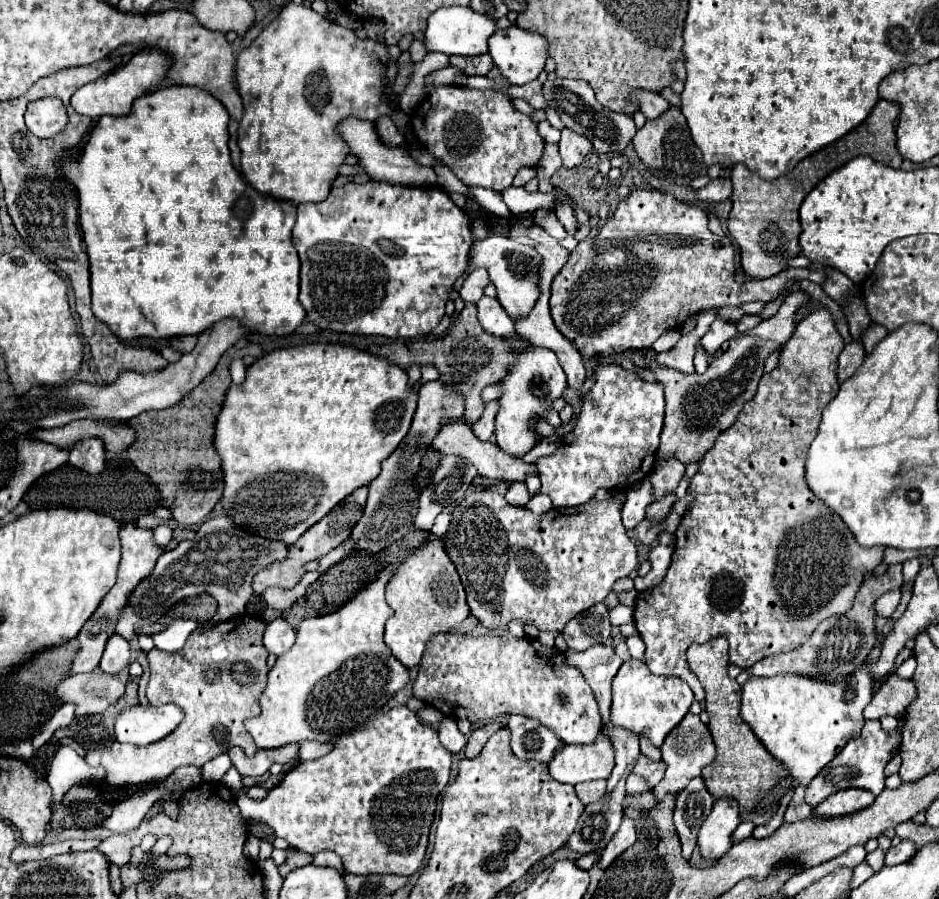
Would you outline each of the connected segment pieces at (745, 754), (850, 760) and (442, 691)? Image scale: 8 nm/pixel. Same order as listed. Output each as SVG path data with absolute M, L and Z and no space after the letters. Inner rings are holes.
M716 637L704 645L692 645L688 649L688 667L700 679L706 691L706 713L710 717L708 729L716 743L716 759L702 771L706 789L714 797L732 797L740 805L740 817L756 825L768 823L782 797L794 787L794 781L784 773L780 763L770 757L762 743L754 737L750 727L740 721L740 685L728 677L728 643L724 637Z
M898 719L898 727L892 733L886 733L878 721L866 721L862 733L858 739L850 739L846 747L832 759L806 787L806 801L816 807L820 805L828 795L840 791L840 789L850 789L850 787L860 787L868 789L874 795L880 795L884 789L884 767L886 763L898 753L902 741L902 719Z
M506 631L504 635L482 635L482 637L466 637L466 635L454 635L454 633L442 633L442 635L434 635L428 645L426 645L426 651L424 651L424 657L422 657L422 665L420 665L420 673L418 673L418 679L414 681L414 697L416 699L422 699L426 701L428 705L440 709L446 717L466 717L470 719L472 723L476 721L482 721L482 719L490 719L490 717L496 717L496 715L526 715L526 717L534 717L538 719L540 723L544 723L546 727L550 727L550 731L554 731L554 735L558 735L558 739L562 739L562 743L592 743L592 739L596 739L596 735L602 731L602 723L600 723L600 713L598 713L598 703L594 699L594 693L590 691L590 685L586 683L586 679L582 679L582 673L576 669L576 667L570 667L566 661L564 661L564 655L556 655L558 651L554 649L554 661L552 661L552 653L540 645L536 639L516 639L510 631Z

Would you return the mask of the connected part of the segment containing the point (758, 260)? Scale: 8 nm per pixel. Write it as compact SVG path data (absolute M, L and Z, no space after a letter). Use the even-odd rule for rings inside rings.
M880 99L868 119L860 123L856 129L852 129L848 135L842 139L834 141L832 145L816 151L814 155L802 159L792 171L786 175L774 179L774 181L764 181L752 171L746 169L746 165L738 163L732 169L732 211L728 217L728 233L734 237L734 241L740 247L742 255L742 269L750 277L766 279L782 269L788 267L788 261L792 257L798 257L800 253L800 221L798 221L798 209L804 201L804 197L834 169L846 165L854 157L868 155L878 163L890 165L898 169L902 165L902 157L896 149L896 133L894 133L894 123L898 119L898 105ZM742 169L744 175L742 175Z

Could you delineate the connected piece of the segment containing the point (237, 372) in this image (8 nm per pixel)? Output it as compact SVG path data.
M234 359L231 362L230 374L234 385L240 385L244 381L244 377L246 377L246 365L242 363L242 359Z

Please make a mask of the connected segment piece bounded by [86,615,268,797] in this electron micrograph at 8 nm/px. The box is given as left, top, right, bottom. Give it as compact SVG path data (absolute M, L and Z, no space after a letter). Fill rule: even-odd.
M238 615L216 627L192 631L186 645L176 653L164 653L158 649L148 653L150 703L180 705L186 711L186 717L176 731L158 743L146 747L112 743L108 749L88 751L86 763L94 767L102 765L106 769L106 781L114 785L108 787L110 797L116 797L118 787L128 783L162 781L180 765L202 767L234 745L242 747L246 757L256 755L258 747L244 729L244 721L260 715L258 701L266 687L268 651L262 645L264 627L266 623L262 619Z

